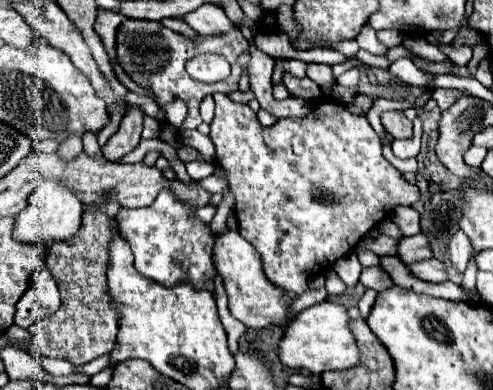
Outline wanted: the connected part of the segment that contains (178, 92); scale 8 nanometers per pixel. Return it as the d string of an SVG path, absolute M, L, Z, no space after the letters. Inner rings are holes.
M124 20L122 26L118 28L118 36L116 36L116 50L118 50L120 66L138 86L142 86L142 88L146 88L154 94L162 114L166 114L166 110L164 110L166 102L172 102L176 98L182 98L188 104L188 116L180 126L182 130L197 129L202 124L198 106L206 96L218 92L230 94L230 92L238 90L238 80L240 80L240 74L242 74L242 68L238 66L236 58L242 52L248 52L248 48L250 48L248 40L244 40L244 36L238 34L238 30L224 34L224 36L204 36L196 44L194 40L168 30L160 22L150 22L150 20ZM204 52L224 56L232 66L232 76L228 80L222 80L222 82L216 82L216 84L202 84L202 82L192 80L186 74L184 66L190 58L194 58L196 54L204 54Z

